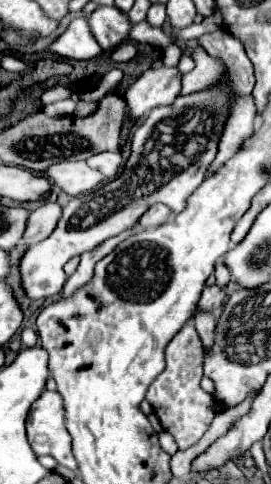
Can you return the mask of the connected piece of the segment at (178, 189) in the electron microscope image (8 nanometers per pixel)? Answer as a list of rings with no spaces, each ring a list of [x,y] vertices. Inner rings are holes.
[[[218,28],[216,32],[212,34],[204,34],[198,38],[200,46],[204,50],[208,50],[210,56],[216,56],[218,60],[222,60],[224,64],[224,72],[226,72],[226,80],[222,84],[216,84],[216,88],[206,88],[204,92],[194,92],[192,96],[178,96],[176,102],[172,106],[160,106],[160,108],[154,108],[148,118],[136,128],[134,136],[132,136],[132,154],[130,154],[130,160],[124,168],[124,172],[114,180],[114,182],[108,182],[104,184],[102,188],[94,190],[92,196],[88,194],[80,194],[76,198],[72,198],[68,202],[66,208],[62,208],[62,216],[58,220],[58,226],[54,228],[54,232],[42,240],[40,244],[36,246],[30,246],[24,256],[20,258],[20,264],[18,264],[18,270],[20,270],[20,282],[22,282],[22,288],[26,292],[28,298],[32,300],[40,300],[40,298],[48,298],[48,296],[56,296],[62,292],[62,286],[66,282],[66,274],[64,274],[64,264],[74,258],[74,256],[80,256],[84,252],[92,252],[92,248],[96,248],[98,244],[102,244],[104,240],[112,238],[112,236],[118,236],[120,232],[132,228],[140,216],[154,204],[162,202],[166,206],[170,206],[176,214],[184,210],[184,204],[186,204],[186,198],[200,186],[200,182],[204,180],[204,174],[208,172],[208,166],[214,162],[216,158],[216,152],[218,152],[218,142],[220,142],[220,132],[224,132],[224,120],[228,116],[228,100],[232,100],[232,96],[246,96],[252,92],[254,88],[254,72],[252,72],[252,64],[244,52],[244,46],[234,38],[230,36],[230,32]],[[154,138],[156,142],[156,148],[154,148],[154,160],[144,160],[146,158],[146,142]],[[142,162],[148,162],[148,166],[152,168],[154,172],[154,180],[152,182],[142,182]]]

